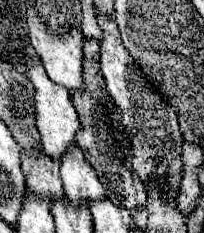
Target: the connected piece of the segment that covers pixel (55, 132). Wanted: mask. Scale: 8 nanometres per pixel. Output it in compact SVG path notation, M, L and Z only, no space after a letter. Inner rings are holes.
M29 61L27 65L27 77L29 81L35 85L35 113L37 113L37 129L41 133L41 143L43 143L43 153L47 157L51 157L53 161L59 161L63 159L63 153L67 153L67 149L71 149L71 145L75 143L75 135L77 131L81 131L81 123L79 123L79 117L75 113L75 107L71 103L71 97L67 93L65 87L53 83L43 65L39 61Z

